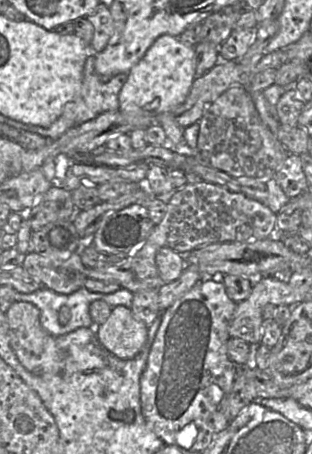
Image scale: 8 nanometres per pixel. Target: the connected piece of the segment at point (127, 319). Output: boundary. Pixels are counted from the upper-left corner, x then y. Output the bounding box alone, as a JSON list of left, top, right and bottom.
[94,305,148,360]

